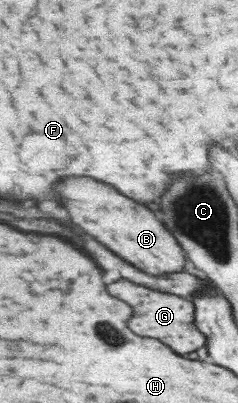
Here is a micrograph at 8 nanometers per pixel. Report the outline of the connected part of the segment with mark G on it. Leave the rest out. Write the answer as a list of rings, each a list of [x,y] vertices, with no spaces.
[[[127,279],[111,283],[107,289],[111,291],[111,295],[123,299],[125,303],[129,303],[133,307],[133,317],[129,319],[129,327],[137,335],[160,339],[179,355],[193,353],[193,351],[207,345],[207,335],[203,335],[203,332],[199,331],[199,327],[195,324],[196,305],[193,300],[159,293],[159,291],[147,289],[143,285],[127,281]]]

